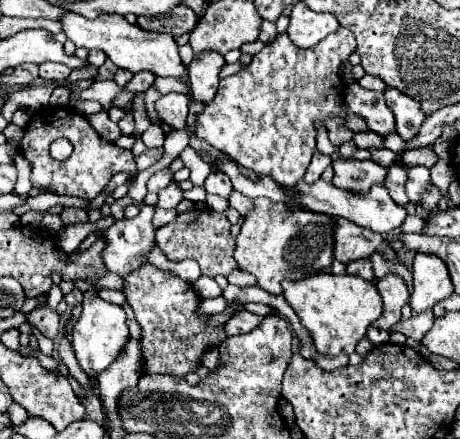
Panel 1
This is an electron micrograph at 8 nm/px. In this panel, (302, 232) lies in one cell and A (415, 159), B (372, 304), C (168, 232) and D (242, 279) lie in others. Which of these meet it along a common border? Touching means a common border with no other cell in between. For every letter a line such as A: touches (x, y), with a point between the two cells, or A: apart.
A: apart
B: touches (300, 279)
C: touches (233, 254)
D: touches (249, 273)

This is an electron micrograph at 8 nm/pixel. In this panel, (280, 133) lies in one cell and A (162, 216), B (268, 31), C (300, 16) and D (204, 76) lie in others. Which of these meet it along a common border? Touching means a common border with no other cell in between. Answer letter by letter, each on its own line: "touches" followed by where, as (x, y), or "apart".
A: apart
B: touches (272, 40)
C: touches (308, 47)
D: touches (216, 92)

